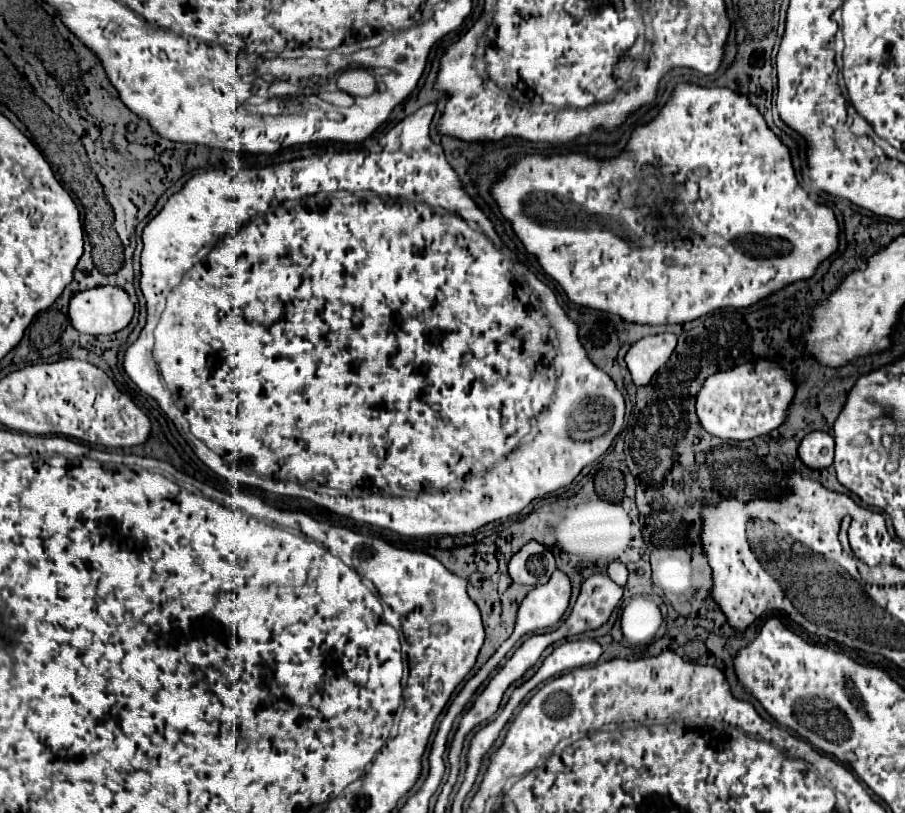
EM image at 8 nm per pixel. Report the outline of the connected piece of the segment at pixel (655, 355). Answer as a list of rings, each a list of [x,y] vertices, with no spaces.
[[[661,333],[653,337],[643,337],[625,355],[627,369],[637,387],[647,385],[651,377],[669,361],[675,351],[677,337],[673,333]]]

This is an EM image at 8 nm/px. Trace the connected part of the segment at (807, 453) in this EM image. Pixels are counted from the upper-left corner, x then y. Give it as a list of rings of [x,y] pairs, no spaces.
[[[811,431],[799,445],[799,457],[805,465],[821,469],[833,463],[833,437],[823,431]]]

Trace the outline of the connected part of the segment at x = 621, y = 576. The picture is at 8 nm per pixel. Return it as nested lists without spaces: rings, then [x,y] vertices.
[[[609,563],[609,567],[607,567],[607,575],[617,583],[617,585],[625,585],[625,581],[627,581],[627,567],[623,565],[623,563]]]

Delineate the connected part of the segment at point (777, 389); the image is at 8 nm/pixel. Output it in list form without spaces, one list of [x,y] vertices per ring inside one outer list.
[[[759,357],[759,361],[751,361],[751,365],[737,365],[707,377],[697,393],[695,411],[703,429],[719,439],[755,439],[783,425],[795,389],[793,373],[785,369],[783,363]]]

